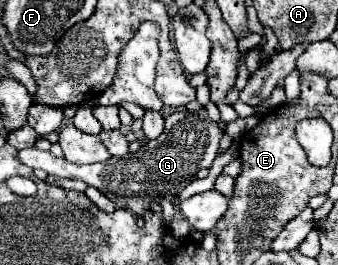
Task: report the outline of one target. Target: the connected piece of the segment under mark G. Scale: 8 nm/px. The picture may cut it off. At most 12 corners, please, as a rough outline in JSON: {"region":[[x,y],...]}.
{"region":[[174,112],[134,154],[78,166],[38,148],[18,160],[84,180],[138,214],[174,198],[222,140],[208,112]]}

